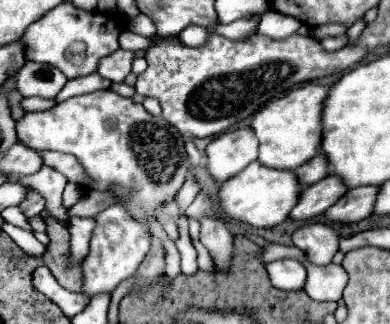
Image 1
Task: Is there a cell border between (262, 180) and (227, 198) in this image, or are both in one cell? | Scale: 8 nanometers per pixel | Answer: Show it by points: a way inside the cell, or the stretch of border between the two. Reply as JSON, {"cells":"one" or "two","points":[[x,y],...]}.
{"cells":"one","points":[[245,193]]}

